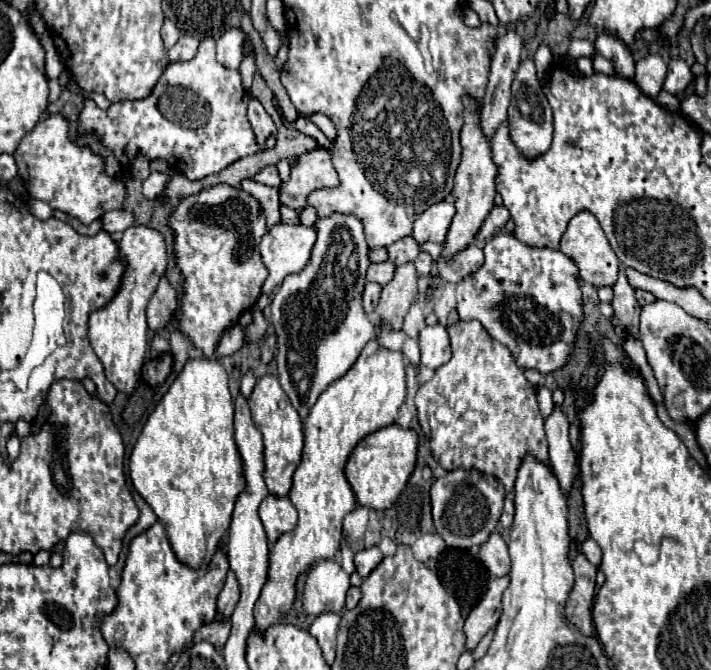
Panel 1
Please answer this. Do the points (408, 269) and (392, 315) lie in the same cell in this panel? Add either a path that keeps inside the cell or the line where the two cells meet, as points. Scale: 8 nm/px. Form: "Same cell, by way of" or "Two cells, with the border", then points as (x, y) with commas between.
Same cell, by way of (394, 292)

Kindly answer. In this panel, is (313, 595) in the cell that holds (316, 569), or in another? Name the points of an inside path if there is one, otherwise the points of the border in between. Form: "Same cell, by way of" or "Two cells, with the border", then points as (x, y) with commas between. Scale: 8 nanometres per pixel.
Same cell, by way of (312, 582)

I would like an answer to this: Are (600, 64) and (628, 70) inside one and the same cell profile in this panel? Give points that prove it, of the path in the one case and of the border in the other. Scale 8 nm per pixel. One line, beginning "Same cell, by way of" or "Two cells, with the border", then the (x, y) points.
Two cells, with the border (597, 53), (601, 54), (604, 58), (607, 58), (608, 60), (611, 60), (614, 63), (617, 75)

